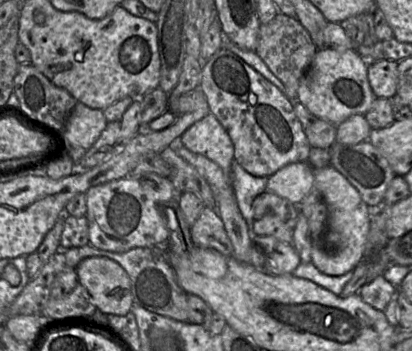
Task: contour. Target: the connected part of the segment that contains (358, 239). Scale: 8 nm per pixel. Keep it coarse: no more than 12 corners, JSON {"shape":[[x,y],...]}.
{"shape":[[332,165],[313,170],[335,250],[312,246],[311,262],[339,276],[362,258],[370,216]]}

